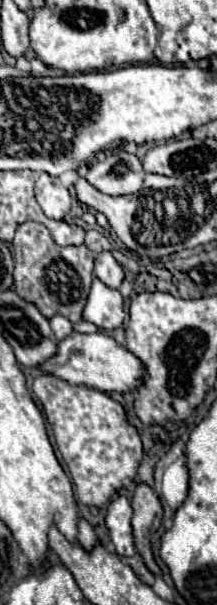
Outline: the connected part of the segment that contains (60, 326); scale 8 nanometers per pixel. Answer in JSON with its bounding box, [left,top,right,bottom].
[50,314,72,340]

